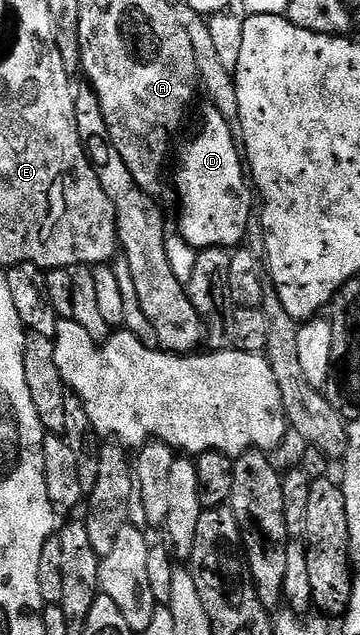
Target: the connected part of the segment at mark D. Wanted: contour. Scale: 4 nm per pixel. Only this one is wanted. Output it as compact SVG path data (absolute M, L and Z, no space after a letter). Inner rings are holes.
M214 107L207 109L201 121L201 130L186 147L185 162L177 173L177 193L181 196L179 232L196 251L211 247L232 250L246 240L248 213L255 205L255 197L232 127L219 110Z

